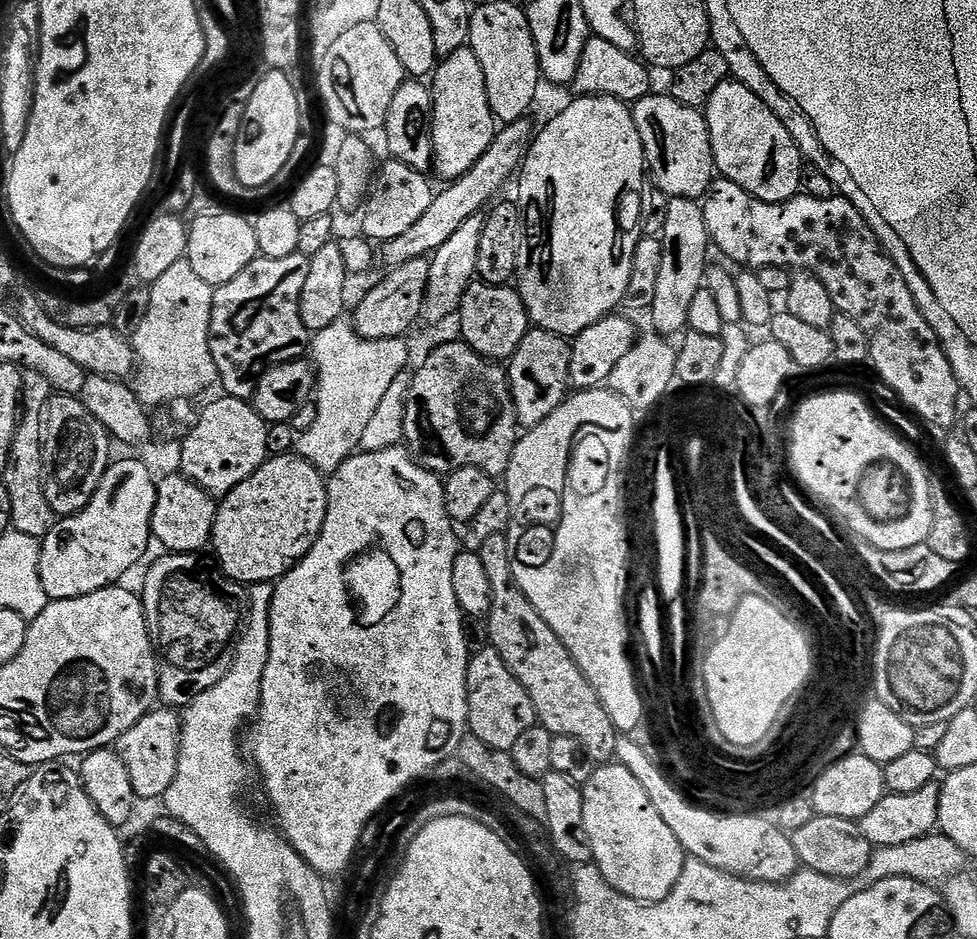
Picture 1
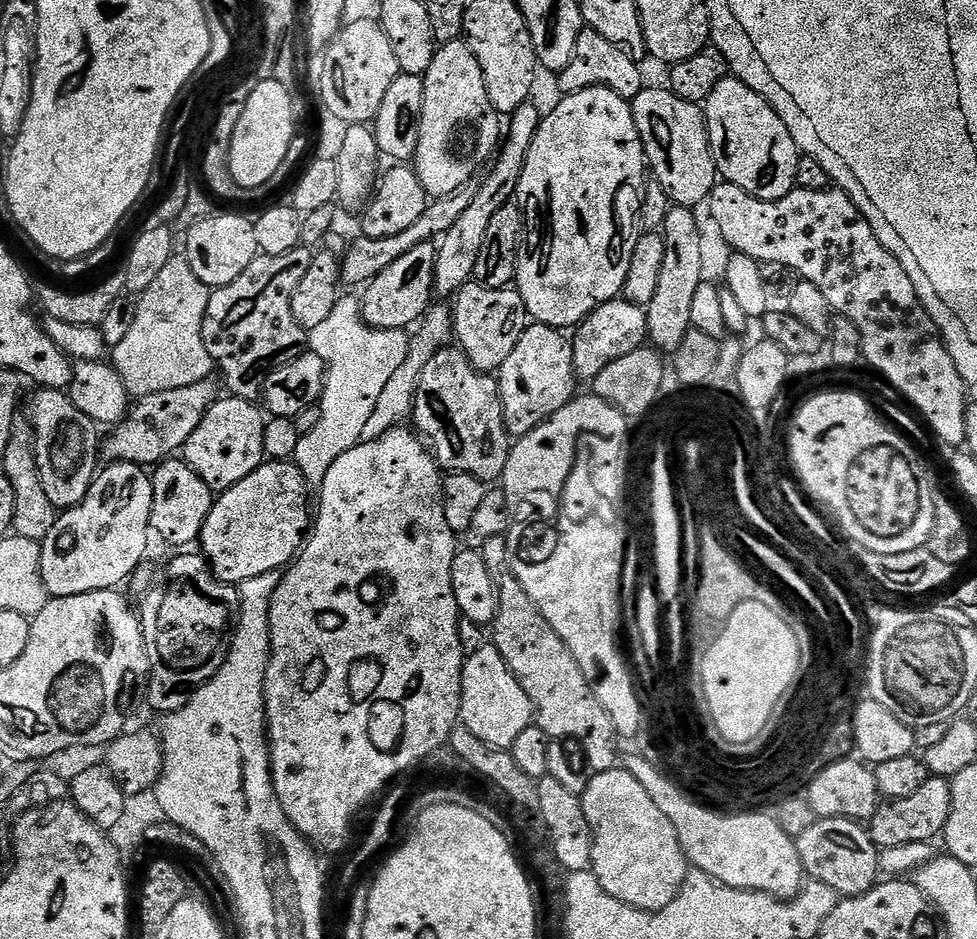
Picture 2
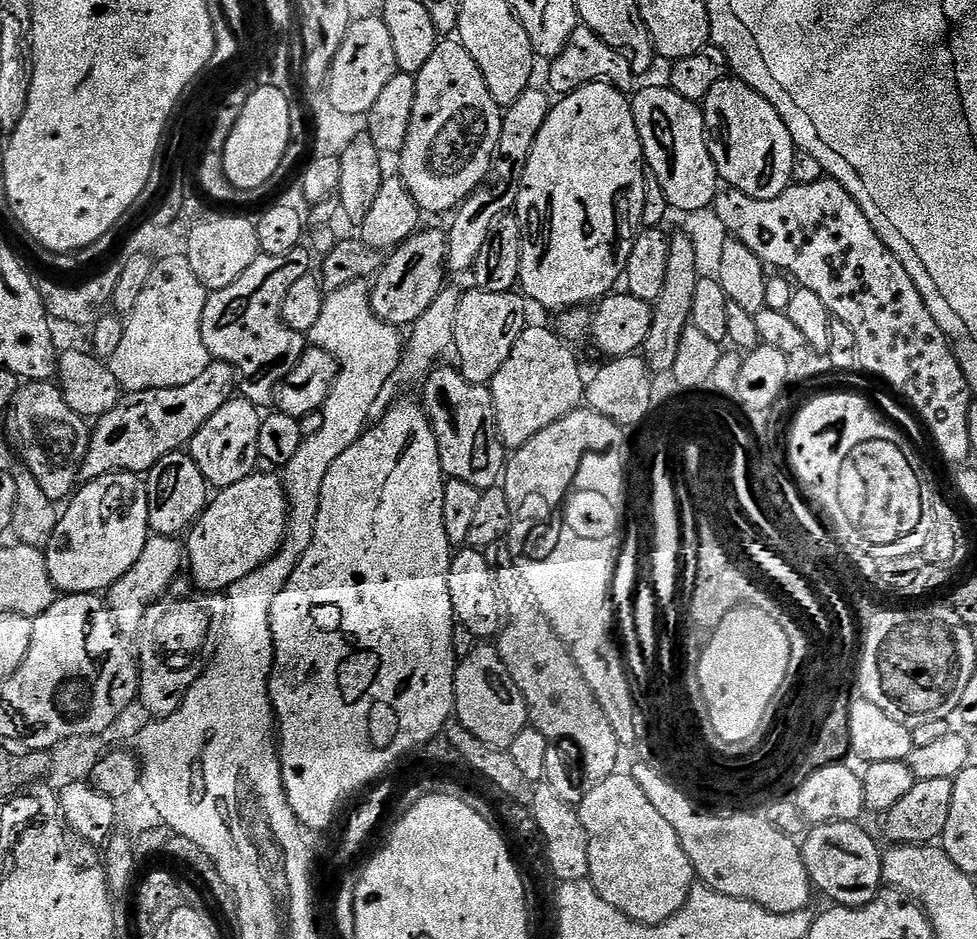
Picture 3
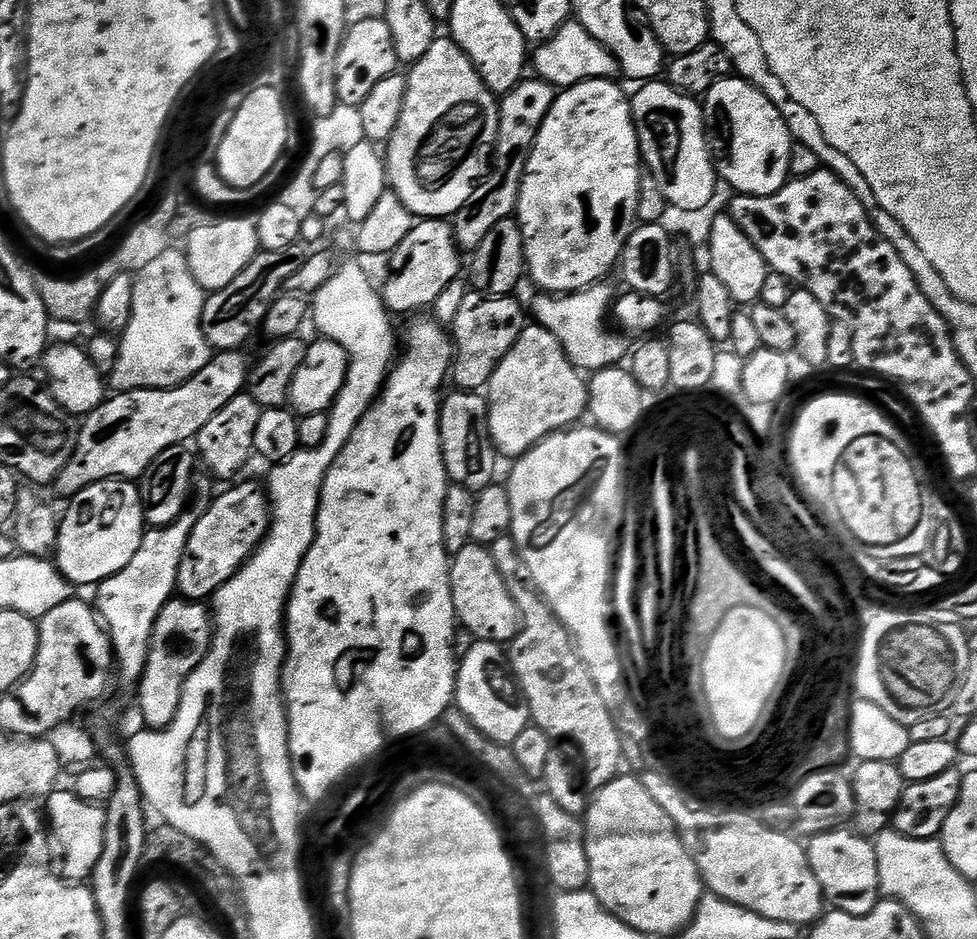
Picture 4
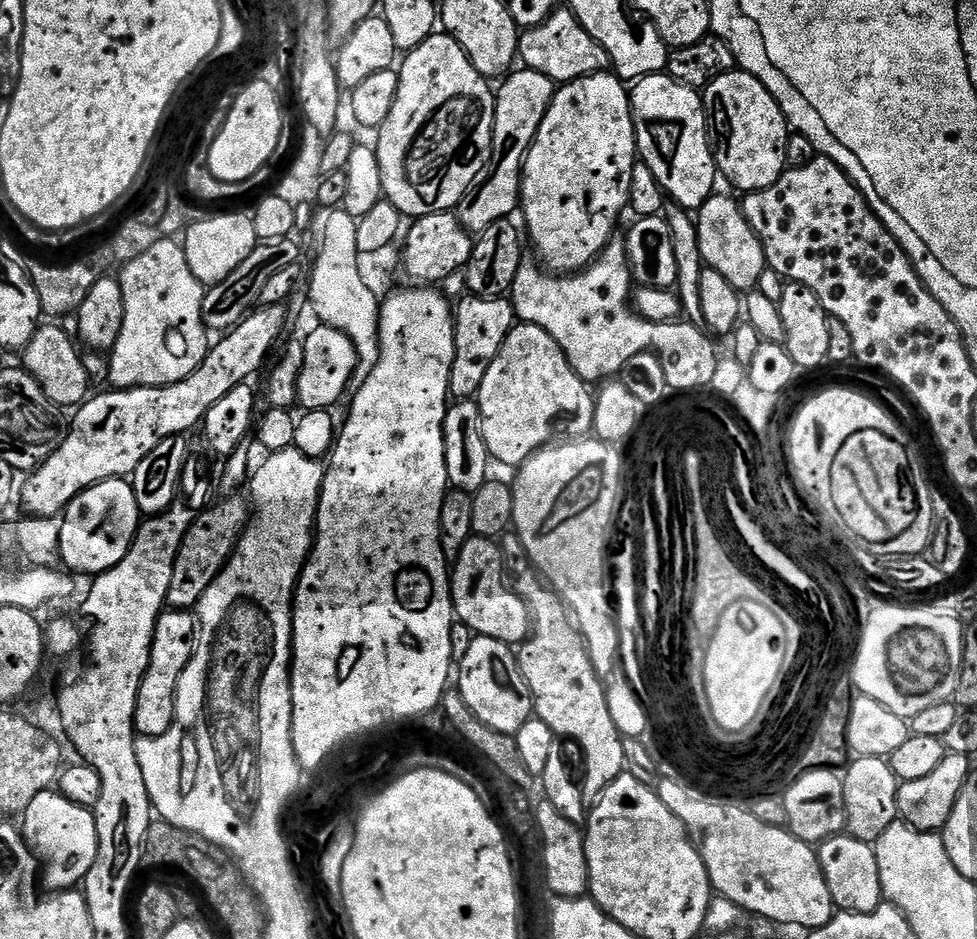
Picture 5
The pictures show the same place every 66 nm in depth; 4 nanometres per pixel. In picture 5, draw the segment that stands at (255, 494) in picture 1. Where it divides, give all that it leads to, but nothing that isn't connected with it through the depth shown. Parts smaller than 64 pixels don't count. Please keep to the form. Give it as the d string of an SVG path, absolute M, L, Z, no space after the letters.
M224 500L221 504L213 503L204 509L190 526L178 558L174 558L174 575L170 577L167 607L172 610L192 610L206 594L214 578L228 565L236 543L243 536L250 523L250 504L244 500Z

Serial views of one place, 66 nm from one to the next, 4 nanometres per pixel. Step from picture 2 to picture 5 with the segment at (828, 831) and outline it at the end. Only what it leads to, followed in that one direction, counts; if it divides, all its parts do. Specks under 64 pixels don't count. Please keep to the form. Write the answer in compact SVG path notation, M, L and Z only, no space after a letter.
M847 834L831 836L818 845L818 855L830 898L840 912L870 914L881 907L884 900L882 878L878 874L876 849L869 841L858 840Z

